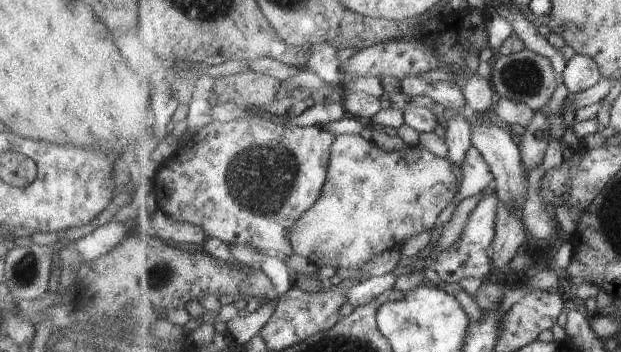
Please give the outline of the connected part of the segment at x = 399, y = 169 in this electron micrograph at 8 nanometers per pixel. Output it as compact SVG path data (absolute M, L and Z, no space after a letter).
M361 133L338 135L324 194L294 225L291 243L296 253L309 258L320 268L359 269L372 262L375 256L394 250L394 246L398 246L402 240L431 231L440 215L455 201L460 189L455 164L449 157L441 157L424 146L386 152L373 140L366 140Z

